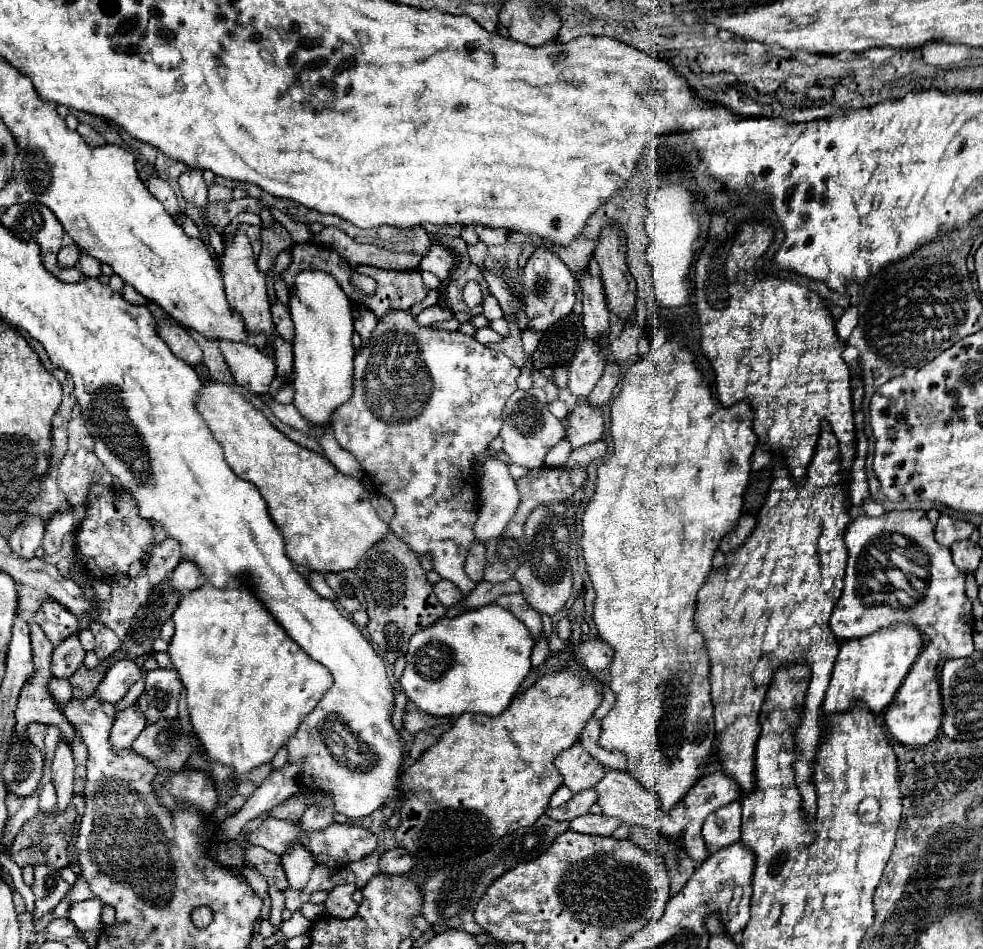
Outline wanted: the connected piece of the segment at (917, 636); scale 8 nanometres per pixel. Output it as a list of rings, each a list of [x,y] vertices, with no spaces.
[[[903,623],[881,629],[863,639],[841,641],[839,647],[841,649],[835,659],[831,683],[821,707],[825,713],[821,719],[823,729],[829,727],[827,723],[829,715],[839,711],[851,711],[855,705],[867,705],[873,715],[883,713],[891,705],[903,677],[907,675],[909,667],[913,665],[913,661],[921,651],[921,633],[917,631],[915,625]]]

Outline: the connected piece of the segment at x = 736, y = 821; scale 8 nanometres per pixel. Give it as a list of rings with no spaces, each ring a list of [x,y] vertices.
[[[733,801],[731,805],[719,807],[705,819],[703,839],[709,849],[709,855],[737,843],[741,837],[741,803]]]

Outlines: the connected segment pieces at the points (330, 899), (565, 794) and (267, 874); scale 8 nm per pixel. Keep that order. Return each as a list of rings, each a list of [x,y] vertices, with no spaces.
[[[347,883],[347,885],[337,885],[331,891],[327,891],[327,899],[325,899],[325,909],[331,917],[337,919],[349,919],[355,915],[357,911],[357,903],[353,903],[353,891],[355,891],[355,883]]]
[[[563,785],[553,793],[553,797],[551,797],[551,801],[549,801],[549,807],[559,807],[559,805],[563,805],[563,803],[567,803],[567,799],[571,799],[573,797],[573,793],[569,793],[569,789],[565,789]]]
[[[251,845],[251,847],[247,847],[247,851],[245,851],[245,863],[247,863],[247,867],[259,871],[259,873],[265,877],[267,885],[275,885],[275,887],[281,889],[281,891],[287,889],[287,877],[285,877],[285,871],[283,871],[283,867],[281,867],[279,855],[269,853],[269,851],[263,849],[263,847]]]

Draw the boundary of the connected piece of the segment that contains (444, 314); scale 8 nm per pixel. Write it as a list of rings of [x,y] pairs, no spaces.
[[[433,305],[433,307],[427,307],[423,313],[419,313],[415,321],[417,321],[419,325],[431,325],[431,323],[435,323],[435,321],[443,321],[443,319],[451,319],[451,317],[453,317],[451,311]]]

